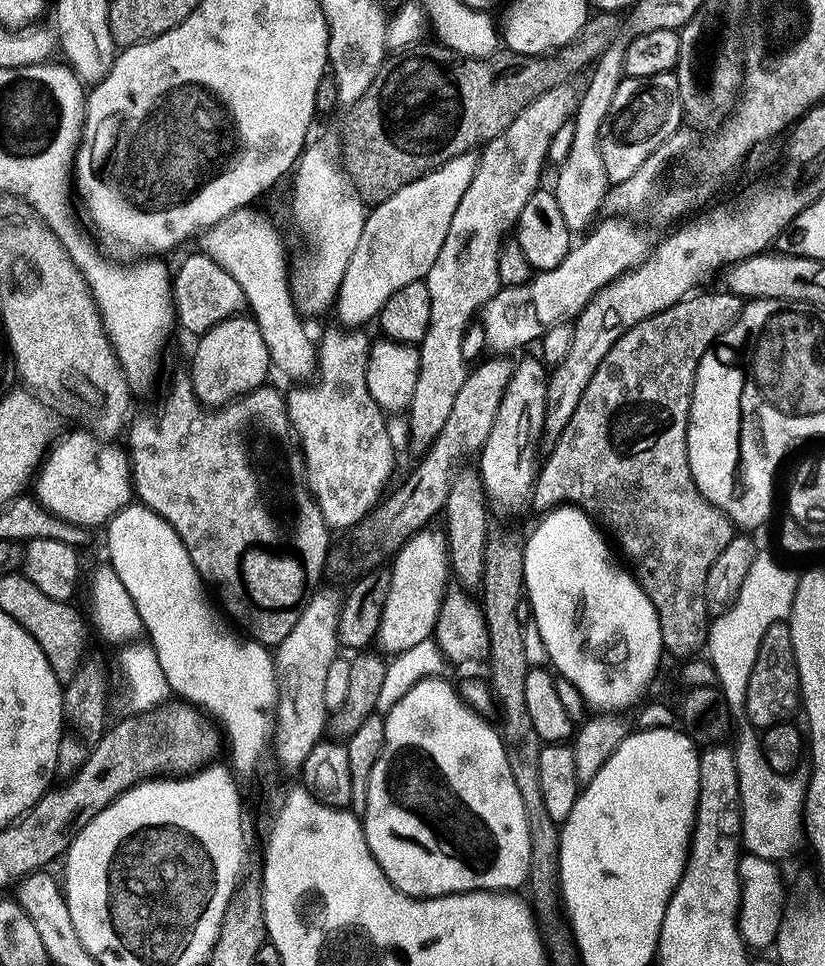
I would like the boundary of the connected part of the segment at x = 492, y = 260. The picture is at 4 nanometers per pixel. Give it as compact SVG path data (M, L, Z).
M569 82L546 90L541 96L531 100L518 114L518 118L514 118L514 122L510 122L510 126L502 130L502 134L483 145L473 181L463 194L434 266L430 267L426 277L430 290L430 326L418 345L418 383L414 385L414 398L406 410L412 440L420 450L427 449L432 439L442 430L442 426L446 426L446 418L450 418L450 409L454 406L454 397L458 390L462 390L462 382L466 382L470 371L469 365L464 365L464 335L468 332L468 323L477 319L480 309L486 302L490 302L490 298L494 298L494 294L502 286L498 278L500 246L513 231L517 218L522 214L522 206L530 202L530 194L534 194L541 187L540 175L543 174L544 164L546 165L548 160L551 139L564 122L576 115L582 92L574 85L575 83Z

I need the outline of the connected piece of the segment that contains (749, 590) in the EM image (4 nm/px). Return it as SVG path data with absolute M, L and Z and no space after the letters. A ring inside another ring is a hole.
M764 550L759 551L754 562L750 564L749 573L742 582L738 600L727 612L719 613L708 628L705 653L708 652L710 664L722 691L729 715L733 718L745 717L746 686L749 684L750 672L754 659L757 658L758 646L770 625L781 623L791 617L793 598L797 592L799 573L788 572Z

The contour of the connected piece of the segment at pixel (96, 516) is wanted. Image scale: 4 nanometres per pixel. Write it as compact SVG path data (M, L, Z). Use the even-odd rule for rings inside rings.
M88 430L78 431L80 432L72 432L69 436L61 435L49 448L48 455L44 457L34 480L34 496L43 508L50 510L58 518L77 524L80 528L95 530L99 524L100 527L107 525L112 517L133 503L132 462L127 451L121 445L119 448L116 442L105 442Z

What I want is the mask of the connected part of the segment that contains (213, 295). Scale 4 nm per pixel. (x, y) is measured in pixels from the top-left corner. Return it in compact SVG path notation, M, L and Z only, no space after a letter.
M200 250L186 257L177 272L175 269L172 296L179 327L195 334L209 332L223 320L241 315L246 308L242 286L238 286L238 282L234 282L218 262L214 262L214 258L205 256Z

